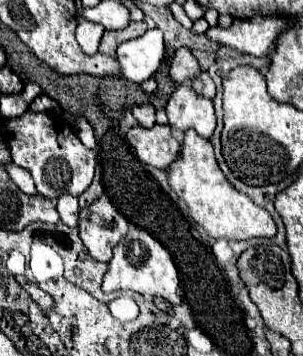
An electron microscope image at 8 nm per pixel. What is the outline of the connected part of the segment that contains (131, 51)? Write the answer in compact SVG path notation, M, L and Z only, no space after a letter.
M159 28L147 30L141 38L123 42L117 48L117 60L123 68L123 76L135 84L149 80L159 70L163 56L165 44Z

